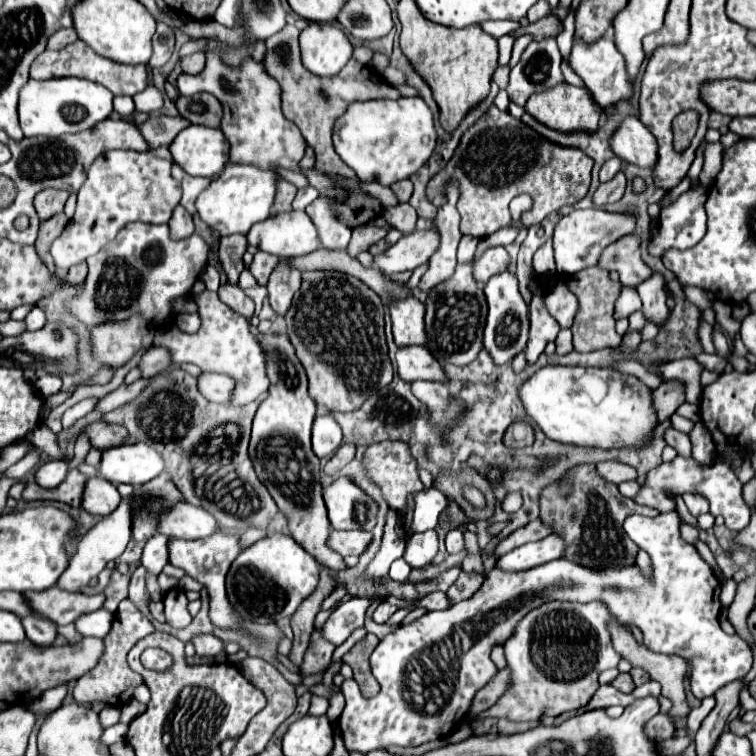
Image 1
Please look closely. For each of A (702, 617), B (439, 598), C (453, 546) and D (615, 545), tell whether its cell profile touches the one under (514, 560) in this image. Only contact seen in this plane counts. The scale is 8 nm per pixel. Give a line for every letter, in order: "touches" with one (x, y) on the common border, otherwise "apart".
A: touches (526, 569)
B: apart
C: apart
D: touches (563, 541)

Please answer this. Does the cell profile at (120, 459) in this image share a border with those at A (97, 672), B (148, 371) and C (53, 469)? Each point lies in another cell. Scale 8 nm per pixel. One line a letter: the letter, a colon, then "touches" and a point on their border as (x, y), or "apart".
A: apart
B: apart
C: apart

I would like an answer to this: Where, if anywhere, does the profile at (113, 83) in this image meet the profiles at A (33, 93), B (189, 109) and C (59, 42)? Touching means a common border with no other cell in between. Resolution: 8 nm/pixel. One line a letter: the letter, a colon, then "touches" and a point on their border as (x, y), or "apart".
A: touches (97, 83)
B: apart
C: touches (62, 47)

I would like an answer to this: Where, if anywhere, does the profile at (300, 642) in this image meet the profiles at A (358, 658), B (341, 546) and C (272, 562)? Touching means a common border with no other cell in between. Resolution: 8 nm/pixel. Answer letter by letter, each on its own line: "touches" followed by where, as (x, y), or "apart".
A: apart
B: apart
C: touches (310, 593)

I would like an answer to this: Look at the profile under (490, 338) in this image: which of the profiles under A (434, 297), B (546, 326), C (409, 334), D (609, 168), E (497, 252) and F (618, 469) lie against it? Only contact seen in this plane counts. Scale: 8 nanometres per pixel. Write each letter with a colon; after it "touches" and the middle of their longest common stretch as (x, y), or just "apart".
A: touches (486, 315)
B: touches (529, 327)
C: apart
D: apart
E: touches (493, 274)
F: apart

